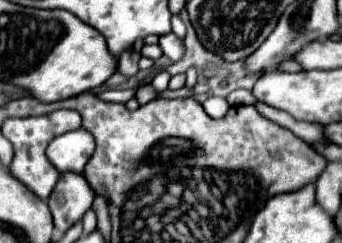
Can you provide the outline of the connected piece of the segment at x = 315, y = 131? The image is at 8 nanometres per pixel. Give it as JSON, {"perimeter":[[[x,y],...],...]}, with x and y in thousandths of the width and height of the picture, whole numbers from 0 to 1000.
{"perimeter":[[[751,416],[746,440],[751,440],[751,457],[757,457],[769,481],[781,481],[781,490],[792,490],[798,506],[845,531],[851,547],[863,547],[874,572],[886,572],[886,580],[898,580],[898,588],[950,580],[950,564],[944,564],[944,523],[939,523],[939,514],[915,514],[915,506],[898,506],[898,498],[874,498],[874,490],[851,481],[845,465],[827,465],[822,449],[798,449],[792,432],[763,424],[763,416]]]}

